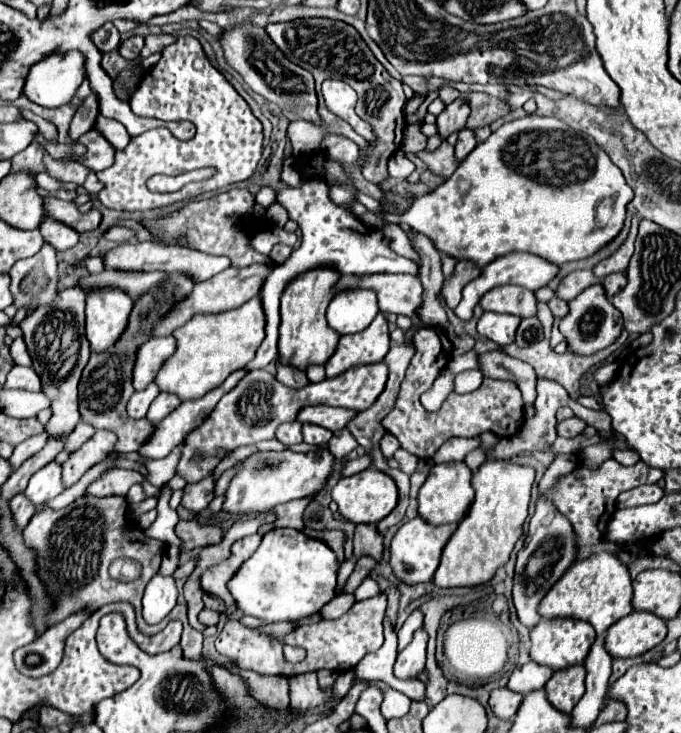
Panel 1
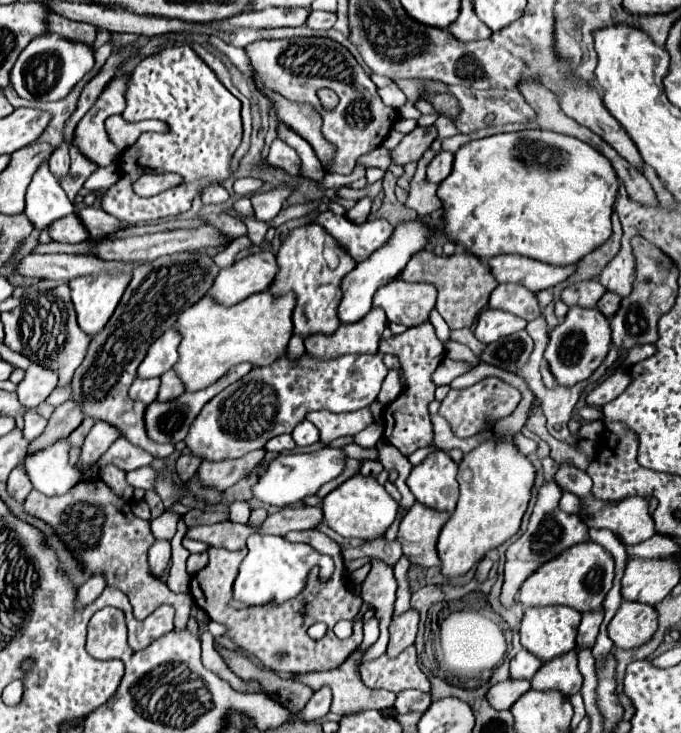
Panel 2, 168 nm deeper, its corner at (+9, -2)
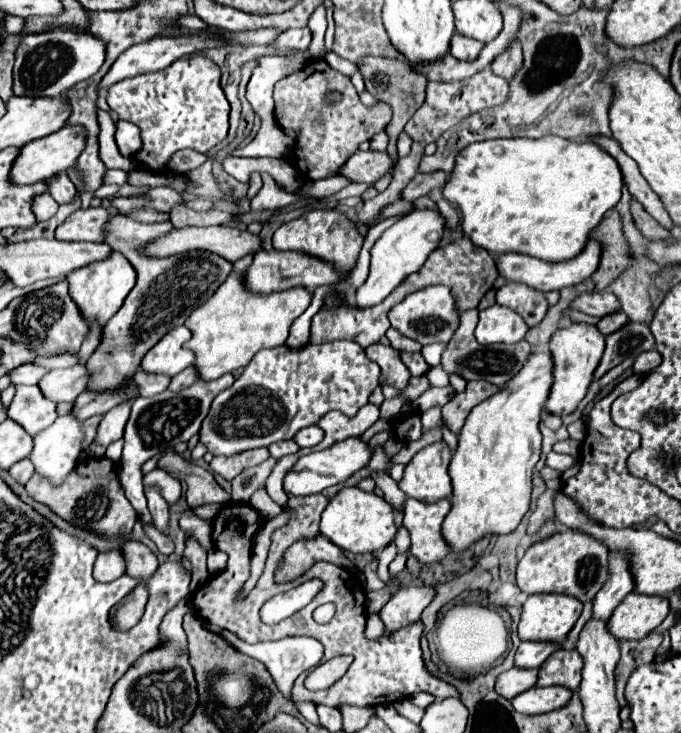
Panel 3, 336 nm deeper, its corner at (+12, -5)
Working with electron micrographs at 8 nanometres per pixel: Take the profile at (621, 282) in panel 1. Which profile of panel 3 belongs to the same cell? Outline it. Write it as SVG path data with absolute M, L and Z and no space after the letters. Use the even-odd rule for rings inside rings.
M616 312L616 314L610 314L610 316L604 316L598 320L598 330L608 336L612 332L616 332L616 328L622 328L624 324L628 322L628 316L624 316L624 312Z

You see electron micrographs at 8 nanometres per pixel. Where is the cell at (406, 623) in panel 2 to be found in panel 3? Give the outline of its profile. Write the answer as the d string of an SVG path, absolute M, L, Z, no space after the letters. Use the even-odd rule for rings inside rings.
M430 586L402 588L380 612L380 618L384 622L384 634L398 632L398 630L418 622L422 610L430 604L430 600L432 600Z

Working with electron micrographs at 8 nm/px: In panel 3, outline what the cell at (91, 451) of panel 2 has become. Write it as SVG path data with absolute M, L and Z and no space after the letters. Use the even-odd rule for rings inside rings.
M120 404L120 406L112 408L112 410L102 418L94 442L100 444L100 446L108 446L108 444L120 440L122 434L124 434L124 426L126 426L128 414L130 414L130 404Z

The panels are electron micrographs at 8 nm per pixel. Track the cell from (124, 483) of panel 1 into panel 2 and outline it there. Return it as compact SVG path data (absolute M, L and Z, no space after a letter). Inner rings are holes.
M141 467L127 473L127 483L131 487L149 491L149 489L155 489L155 481L157 481L157 471L153 467Z

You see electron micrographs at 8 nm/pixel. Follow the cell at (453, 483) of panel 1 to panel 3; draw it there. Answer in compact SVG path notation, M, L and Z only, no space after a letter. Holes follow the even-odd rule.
M444 442L422 448L406 466L400 490L408 498L422 502L438 502L452 496L452 480L448 474L452 452Z

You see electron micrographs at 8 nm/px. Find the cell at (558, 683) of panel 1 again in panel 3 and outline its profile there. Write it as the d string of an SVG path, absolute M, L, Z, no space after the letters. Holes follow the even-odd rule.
M556 650L540 668L536 686L564 686L576 690L580 686L582 660L576 650Z

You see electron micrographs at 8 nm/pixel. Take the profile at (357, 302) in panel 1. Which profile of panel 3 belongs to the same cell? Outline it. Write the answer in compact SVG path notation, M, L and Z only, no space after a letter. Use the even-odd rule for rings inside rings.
M412 210L408 216L404 216L394 226L390 226L376 240L372 248L370 274L366 282L354 292L354 306L370 308L380 304L404 280L404 276L422 268L428 254L438 248L442 234L444 234L444 218L440 216L440 212L432 212L432 210Z

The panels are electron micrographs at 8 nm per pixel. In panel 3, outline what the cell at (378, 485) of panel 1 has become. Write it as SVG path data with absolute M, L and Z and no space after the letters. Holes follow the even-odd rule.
M358 486L342 488L322 512L320 534L330 542L340 546L342 550L362 554L362 552L380 552L388 542L392 542L396 534L394 524L394 508L374 492L364 492Z

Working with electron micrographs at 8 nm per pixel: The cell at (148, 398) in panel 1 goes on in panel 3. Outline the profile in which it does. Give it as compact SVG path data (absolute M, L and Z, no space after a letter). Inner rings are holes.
M144 370L136 372L134 376L134 384L140 392L140 396L154 396L154 394L160 394L166 390L168 386L168 376L160 376L160 374L148 374Z

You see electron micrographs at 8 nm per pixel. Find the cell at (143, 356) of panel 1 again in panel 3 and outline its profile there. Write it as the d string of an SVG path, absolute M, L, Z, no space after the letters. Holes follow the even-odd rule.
M178 326L172 332L168 332L142 360L142 370L152 374L166 374L176 376L184 368L192 366L192 352L184 348L184 344L190 340L190 332L186 326Z

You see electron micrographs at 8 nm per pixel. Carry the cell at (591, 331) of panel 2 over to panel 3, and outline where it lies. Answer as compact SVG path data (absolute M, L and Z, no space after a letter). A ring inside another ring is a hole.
M574 322L568 328L558 328L550 338L550 354L554 362L554 382L550 388L550 396L546 400L546 410L552 414L570 414L586 396L586 390L594 378L594 370L598 368L604 354L604 336L592 324Z

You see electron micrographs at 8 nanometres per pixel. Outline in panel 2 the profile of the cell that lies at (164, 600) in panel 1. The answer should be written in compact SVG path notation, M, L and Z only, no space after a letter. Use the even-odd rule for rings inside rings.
M155 539L155 543L149 549L149 565L151 565L151 573L155 573L157 577L161 577L163 569L169 565L171 561L171 541L161 541Z

